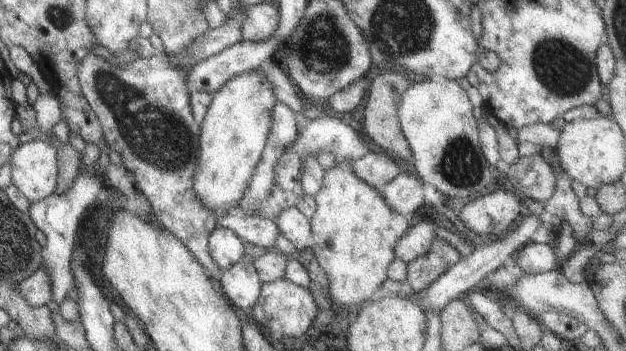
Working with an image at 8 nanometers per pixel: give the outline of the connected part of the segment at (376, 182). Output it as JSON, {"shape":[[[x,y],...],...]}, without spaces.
{"shape":[[[371,152],[354,159],[351,163],[353,163],[351,171],[359,175],[361,181],[369,183],[375,189],[387,185],[405,168],[395,159],[391,159],[391,155],[386,152]]]}

